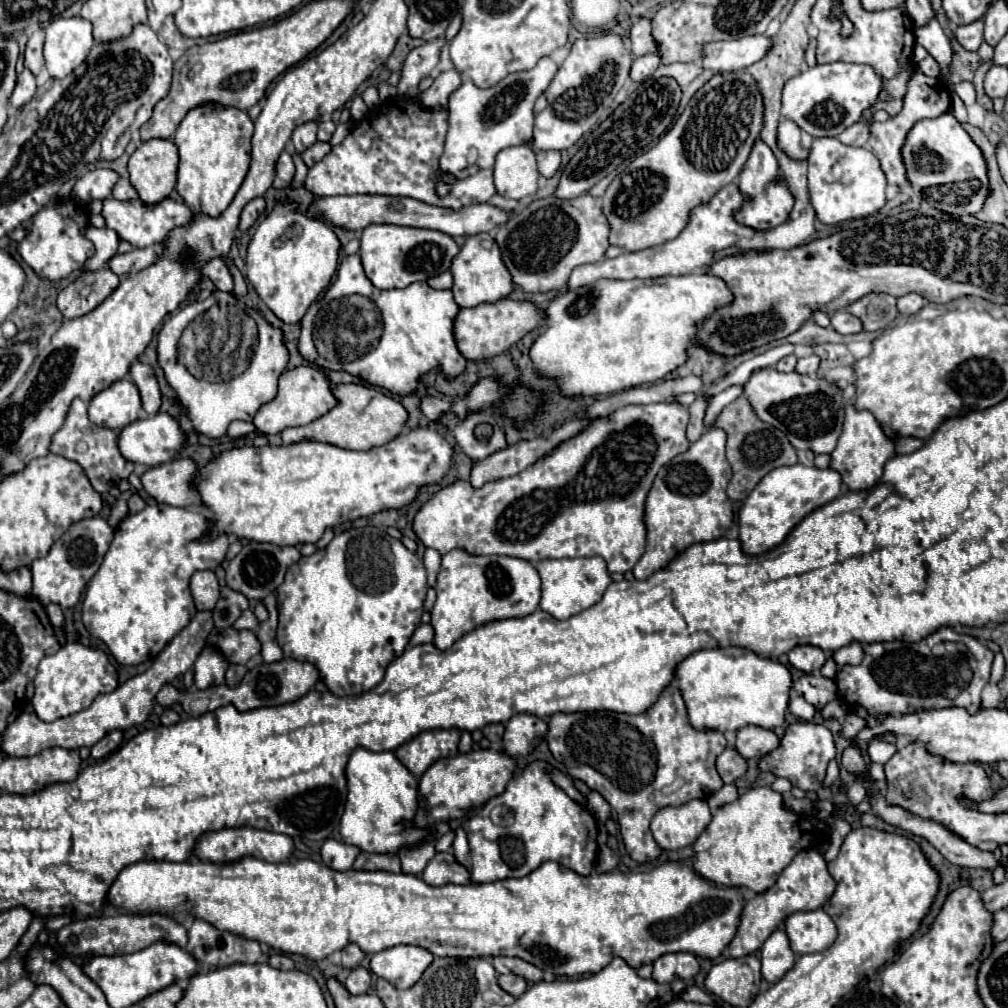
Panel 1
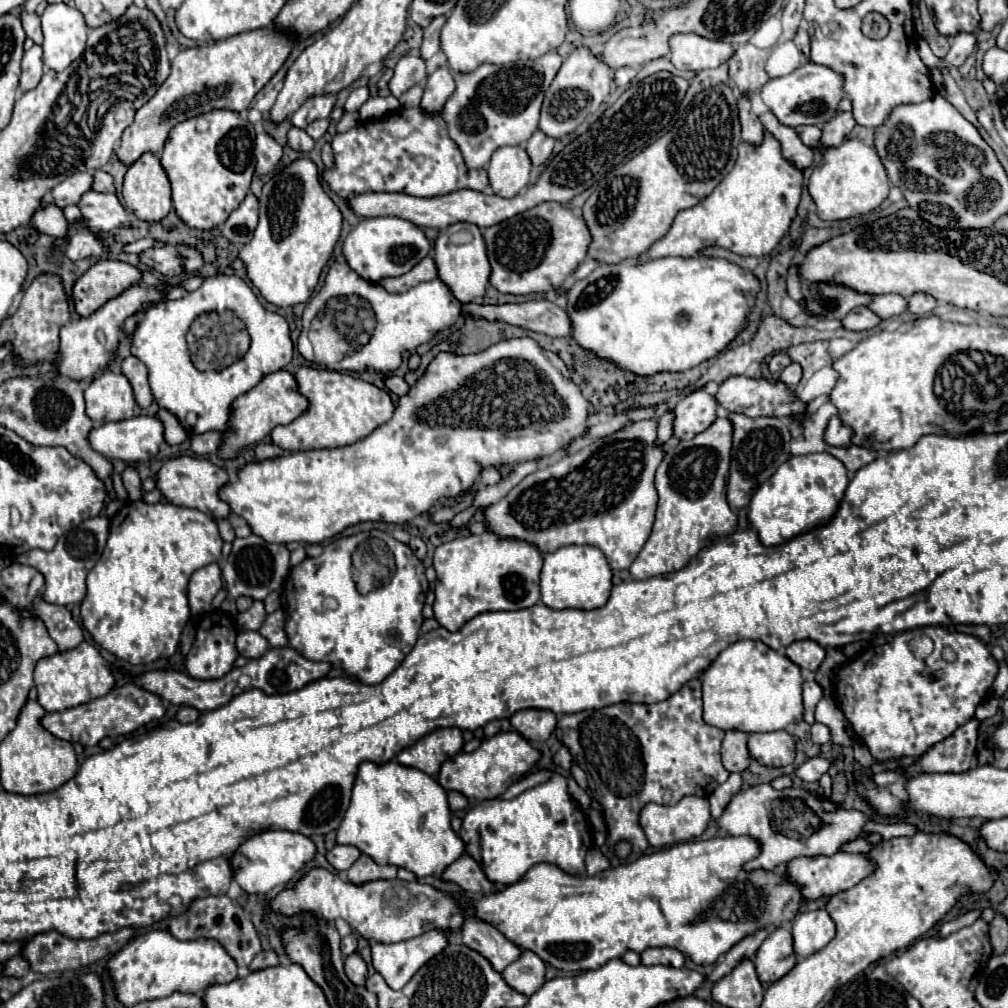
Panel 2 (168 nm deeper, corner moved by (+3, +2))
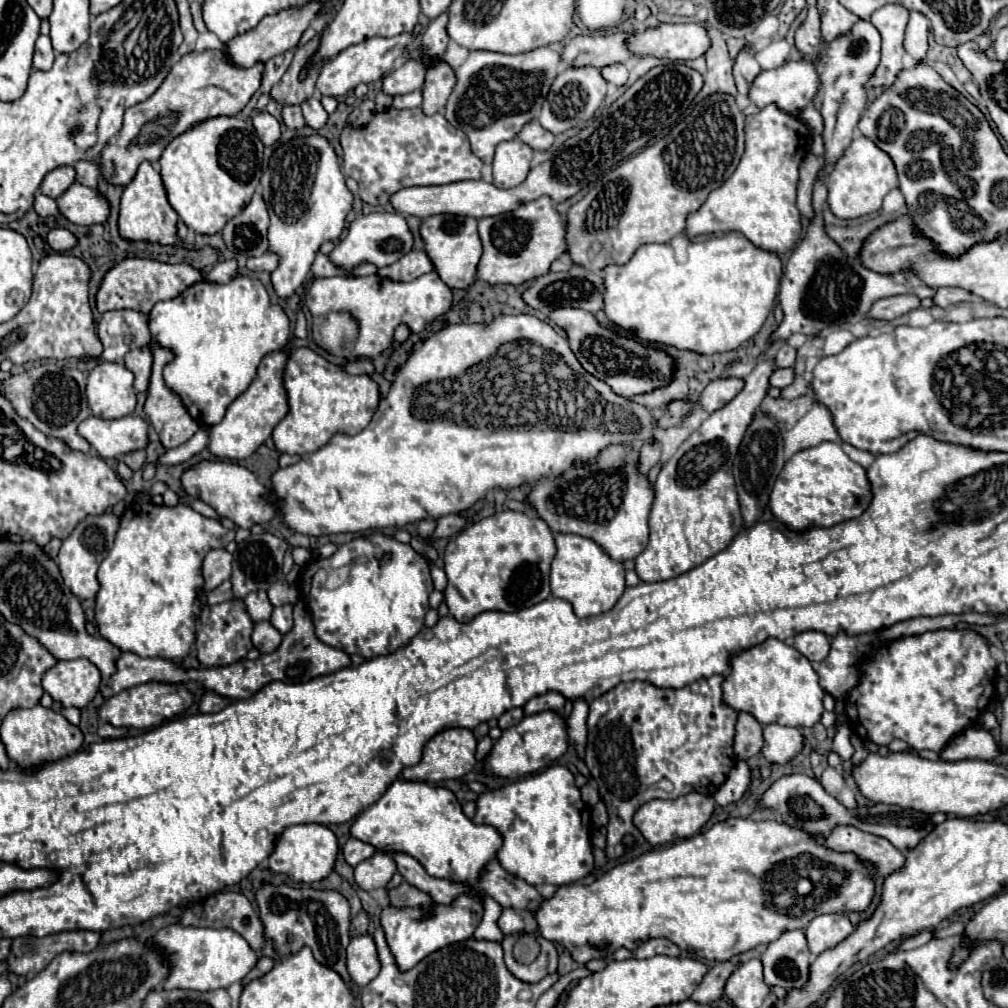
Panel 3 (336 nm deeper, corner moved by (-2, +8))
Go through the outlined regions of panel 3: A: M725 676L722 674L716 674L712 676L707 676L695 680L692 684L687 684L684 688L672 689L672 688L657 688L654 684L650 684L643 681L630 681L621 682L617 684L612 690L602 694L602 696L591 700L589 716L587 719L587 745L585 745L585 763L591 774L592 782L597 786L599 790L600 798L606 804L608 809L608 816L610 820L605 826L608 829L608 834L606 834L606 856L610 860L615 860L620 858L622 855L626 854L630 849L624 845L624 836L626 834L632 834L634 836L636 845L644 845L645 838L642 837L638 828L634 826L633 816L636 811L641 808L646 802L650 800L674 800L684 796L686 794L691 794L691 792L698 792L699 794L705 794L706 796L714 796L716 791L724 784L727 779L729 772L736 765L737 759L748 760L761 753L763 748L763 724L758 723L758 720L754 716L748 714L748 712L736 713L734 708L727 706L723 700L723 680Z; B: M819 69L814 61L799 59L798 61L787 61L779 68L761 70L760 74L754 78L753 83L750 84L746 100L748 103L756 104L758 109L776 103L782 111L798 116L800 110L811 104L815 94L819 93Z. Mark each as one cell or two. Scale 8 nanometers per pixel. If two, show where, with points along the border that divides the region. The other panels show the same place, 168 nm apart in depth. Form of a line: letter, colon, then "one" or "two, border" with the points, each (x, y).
A: two, border (738, 713), (734, 725), (732, 744), (737, 758)
B: one

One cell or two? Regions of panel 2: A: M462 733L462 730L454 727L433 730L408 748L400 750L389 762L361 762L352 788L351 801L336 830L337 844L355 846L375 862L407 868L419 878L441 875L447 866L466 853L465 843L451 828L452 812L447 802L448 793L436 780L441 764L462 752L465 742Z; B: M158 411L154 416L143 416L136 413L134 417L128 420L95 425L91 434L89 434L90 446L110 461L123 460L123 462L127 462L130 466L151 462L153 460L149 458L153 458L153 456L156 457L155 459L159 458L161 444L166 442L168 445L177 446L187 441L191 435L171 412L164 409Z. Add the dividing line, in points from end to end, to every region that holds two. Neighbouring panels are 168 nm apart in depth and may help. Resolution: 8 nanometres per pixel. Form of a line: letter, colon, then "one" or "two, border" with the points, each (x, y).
A: two, border (393, 759), (403, 765), (420, 769), (435, 777)
B: two, border (156, 415), (162, 423), (165, 441)

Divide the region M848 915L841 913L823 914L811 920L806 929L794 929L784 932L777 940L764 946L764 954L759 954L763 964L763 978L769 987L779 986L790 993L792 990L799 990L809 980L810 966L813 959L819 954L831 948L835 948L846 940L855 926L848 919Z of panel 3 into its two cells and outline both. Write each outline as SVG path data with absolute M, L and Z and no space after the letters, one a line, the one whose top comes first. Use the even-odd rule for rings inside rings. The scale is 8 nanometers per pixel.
M841 913L823 914L811 920L810 925L803 929L814 958L835 948L854 932L855 926L848 918L848 915Z
M803 929L784 932L777 940L764 946L763 950L766 952L759 956L766 985L779 986L790 993L807 984L814 957Z

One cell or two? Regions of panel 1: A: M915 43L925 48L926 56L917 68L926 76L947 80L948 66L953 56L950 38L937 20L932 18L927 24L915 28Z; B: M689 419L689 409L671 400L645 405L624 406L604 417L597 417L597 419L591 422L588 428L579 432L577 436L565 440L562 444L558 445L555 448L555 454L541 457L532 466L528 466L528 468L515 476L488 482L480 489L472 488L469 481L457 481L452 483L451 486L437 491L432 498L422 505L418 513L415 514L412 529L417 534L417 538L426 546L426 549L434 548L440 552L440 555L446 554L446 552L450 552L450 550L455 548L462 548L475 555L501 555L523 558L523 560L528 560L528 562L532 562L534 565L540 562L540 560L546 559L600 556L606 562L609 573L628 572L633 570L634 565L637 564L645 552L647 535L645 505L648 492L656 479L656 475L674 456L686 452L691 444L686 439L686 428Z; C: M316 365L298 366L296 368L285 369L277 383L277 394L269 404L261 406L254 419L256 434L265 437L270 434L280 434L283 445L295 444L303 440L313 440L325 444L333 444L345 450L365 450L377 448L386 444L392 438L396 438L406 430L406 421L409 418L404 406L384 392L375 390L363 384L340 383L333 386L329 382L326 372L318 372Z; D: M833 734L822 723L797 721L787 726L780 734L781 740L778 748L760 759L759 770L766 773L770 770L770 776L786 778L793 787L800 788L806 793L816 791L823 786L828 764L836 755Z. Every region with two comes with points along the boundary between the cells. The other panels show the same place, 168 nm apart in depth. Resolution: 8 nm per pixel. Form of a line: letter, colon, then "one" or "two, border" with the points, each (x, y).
A: two, border (926, 54), (929, 54), (940, 67), (943, 77)
B: one
C: two, border (332, 384), (331, 394), (335, 403), (330, 409), (308, 423), (285, 427), (279, 433)
D: one

